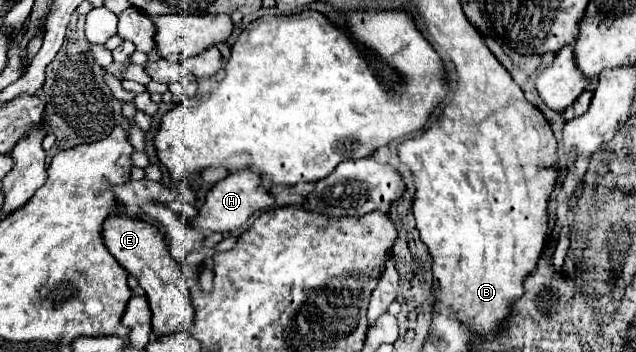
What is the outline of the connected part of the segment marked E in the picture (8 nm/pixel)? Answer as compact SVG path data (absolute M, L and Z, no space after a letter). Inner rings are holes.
M122 207L122 211L114 211L106 217L106 223L102 223L102 237L106 249L114 255L114 259L130 275L134 275L140 287L146 291L146 299L152 309L152 329L158 331L158 335L168 335L174 331L188 333L194 321L194 305L186 287L186 277L180 265L170 255L170 249L166 247L158 227L142 219L130 217Z

